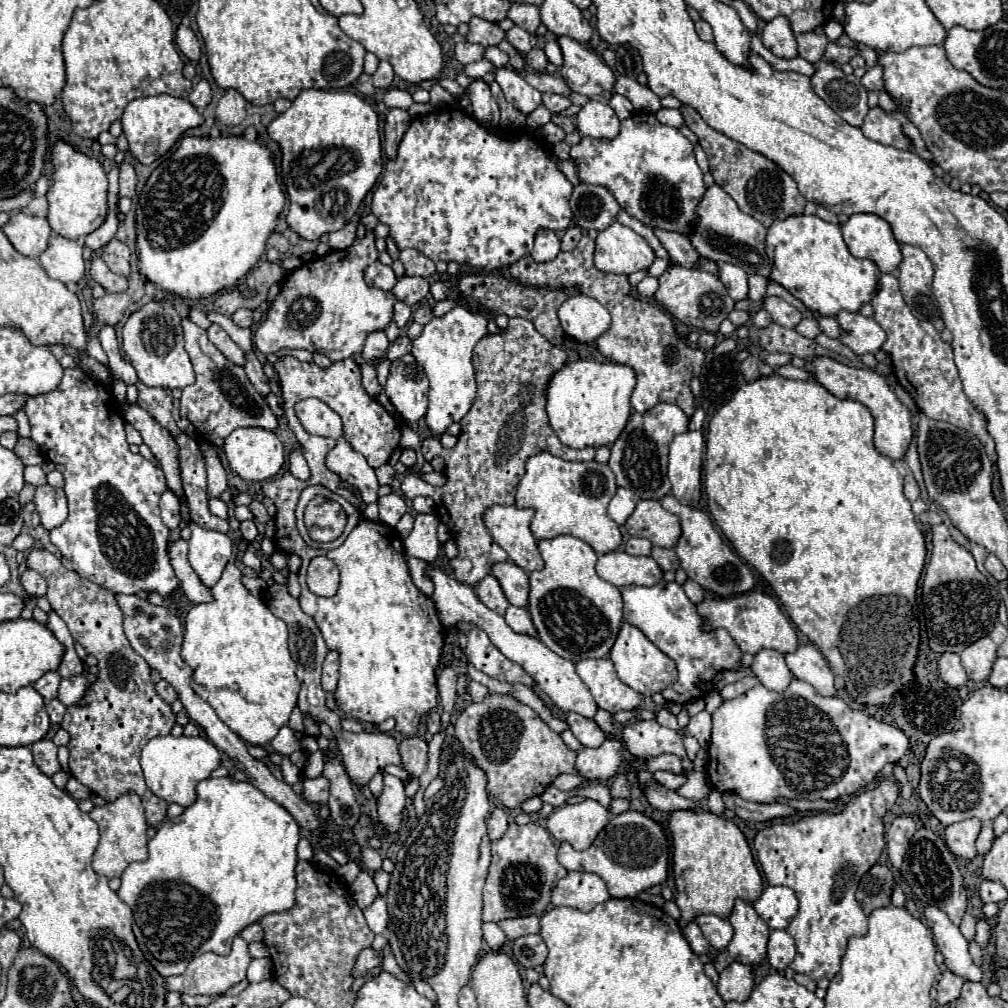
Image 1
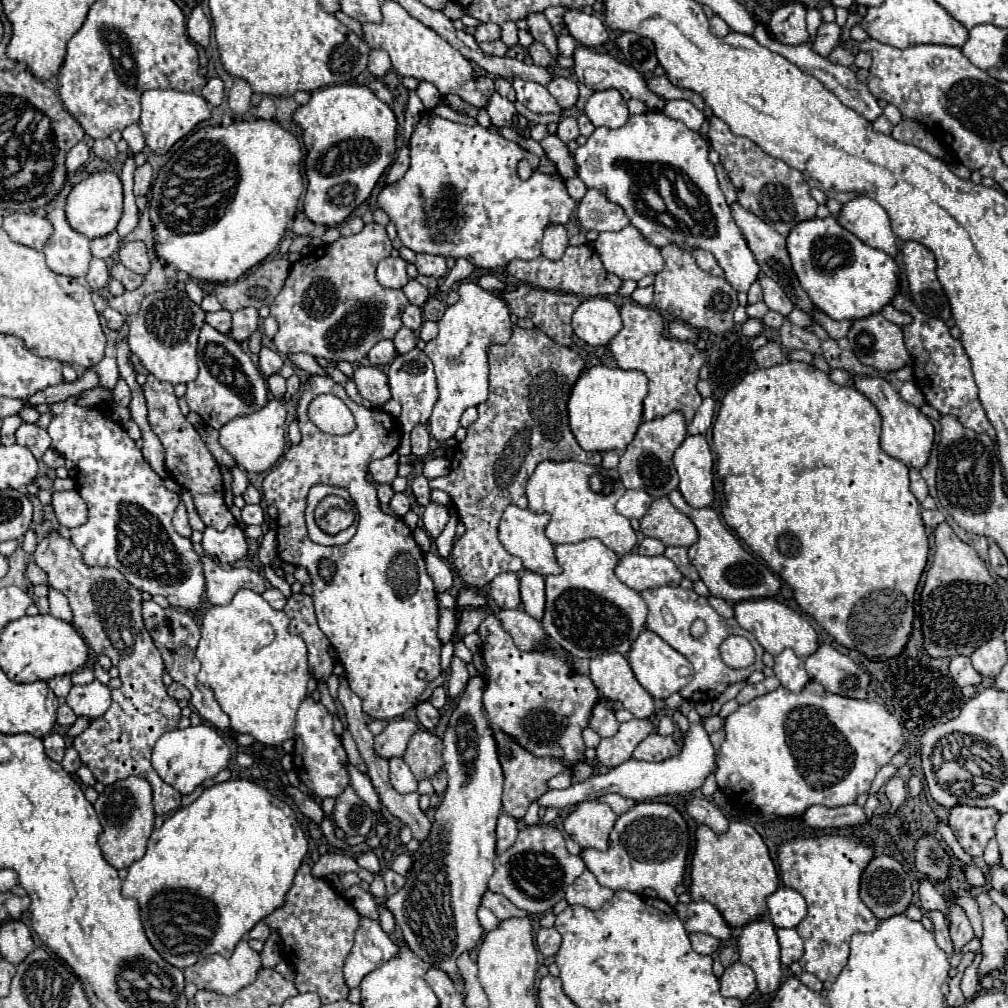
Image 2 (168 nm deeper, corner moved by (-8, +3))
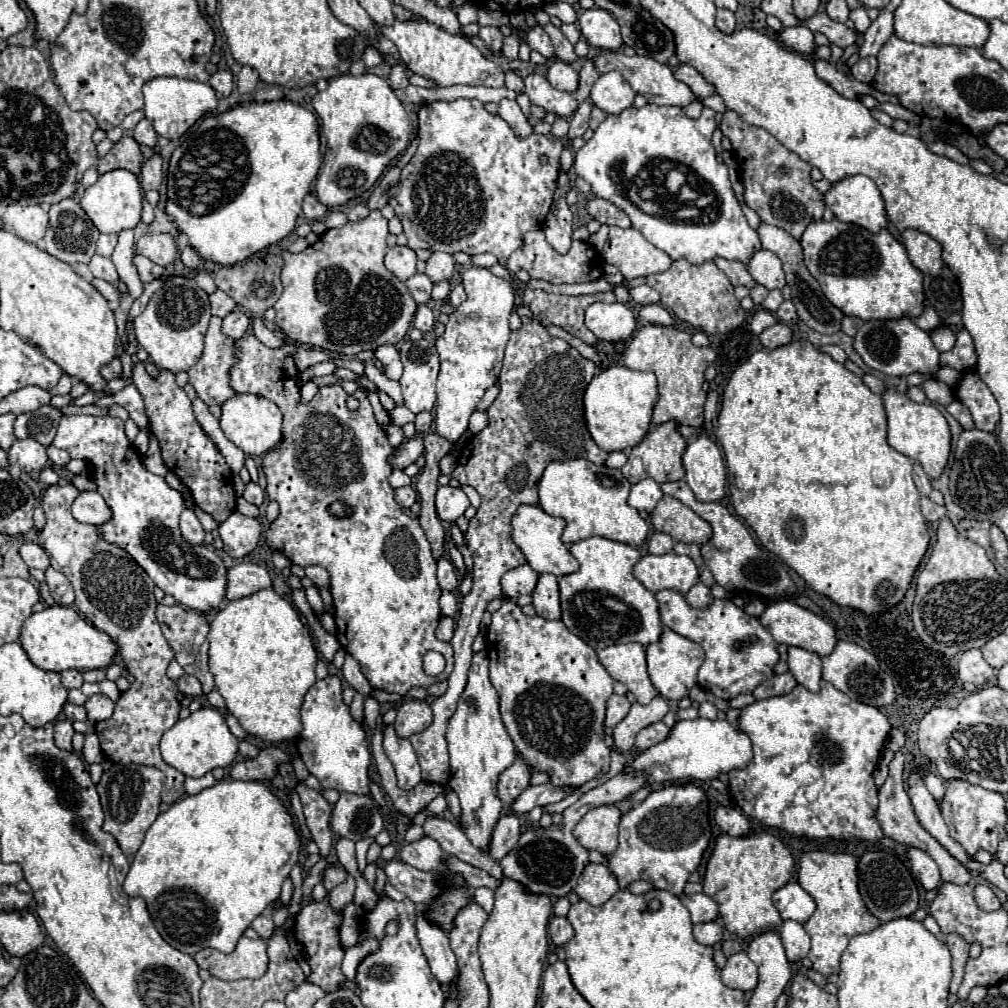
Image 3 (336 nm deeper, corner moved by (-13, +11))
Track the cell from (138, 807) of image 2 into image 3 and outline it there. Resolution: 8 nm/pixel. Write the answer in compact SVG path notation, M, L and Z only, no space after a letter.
M112 765L108 771L104 771L98 783L98 795L106 815L102 829L114 835L124 855L134 855L140 849L148 827L156 821L160 813L158 807L160 807L162 785L164 785L164 775L156 767Z

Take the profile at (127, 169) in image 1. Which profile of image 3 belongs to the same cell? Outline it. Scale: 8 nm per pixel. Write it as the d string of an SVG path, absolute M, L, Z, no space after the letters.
M160 155L150 157L150 159L142 165L140 183L142 183L142 187L144 187L146 191L148 191L148 189L160 189L160 183L162 183L162 159L160 159Z

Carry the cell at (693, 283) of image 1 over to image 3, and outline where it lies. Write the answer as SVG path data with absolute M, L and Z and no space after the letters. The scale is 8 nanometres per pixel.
M676 259L668 271L650 275L648 285L660 293L660 303L666 309L670 309L678 319L706 331L708 335L738 329L746 319L746 311L734 297L734 285L712 261L692 265L686 259Z

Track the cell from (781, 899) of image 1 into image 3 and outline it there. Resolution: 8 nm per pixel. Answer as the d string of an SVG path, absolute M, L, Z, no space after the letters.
M788 881L784 887L780 887L772 895L772 901L784 921L794 919L798 923L804 923L816 909L814 899L796 881Z

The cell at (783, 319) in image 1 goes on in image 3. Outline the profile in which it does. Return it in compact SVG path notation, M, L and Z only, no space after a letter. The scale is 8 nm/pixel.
M766 249L754 253L754 257L750 259L750 265L748 265L748 271L754 277L754 281L764 285L766 289L782 289L786 285L782 263L778 261L778 257L774 253L770 253Z

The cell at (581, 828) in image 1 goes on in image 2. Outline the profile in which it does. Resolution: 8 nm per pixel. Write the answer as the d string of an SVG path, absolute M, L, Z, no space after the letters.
M585 801L575 807L565 819L565 833L581 845L581 849L605 851L609 845L609 833L615 825L617 815L613 809L599 801Z

